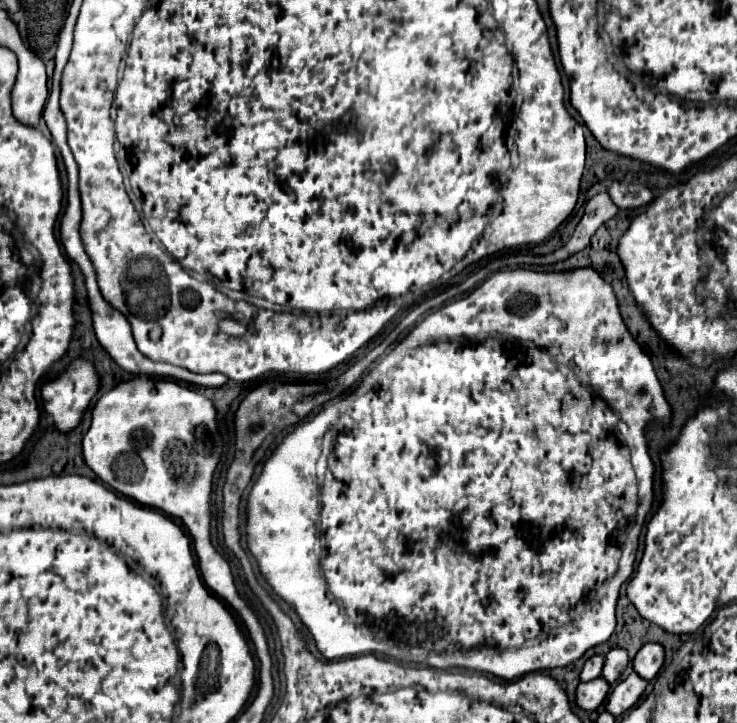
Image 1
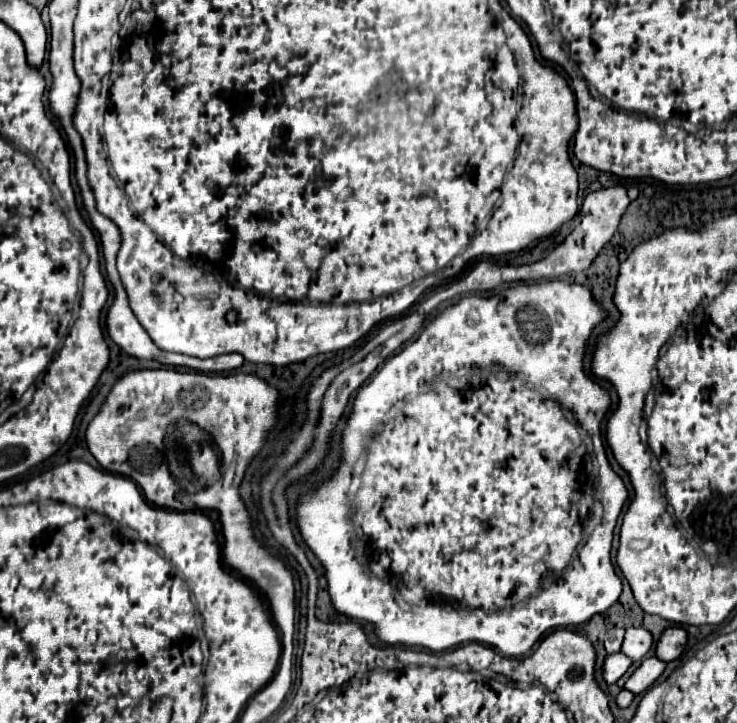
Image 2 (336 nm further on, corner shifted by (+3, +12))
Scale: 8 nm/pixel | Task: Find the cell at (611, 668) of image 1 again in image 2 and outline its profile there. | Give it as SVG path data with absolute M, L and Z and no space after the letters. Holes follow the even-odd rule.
M628 628L622 644L622 652L632 660L642 660L652 648L652 634L644 628Z

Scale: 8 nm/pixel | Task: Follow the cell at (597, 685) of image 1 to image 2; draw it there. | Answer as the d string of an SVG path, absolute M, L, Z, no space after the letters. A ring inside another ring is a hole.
M622 652L610 654L604 662L604 680L608 684L614 684L616 680L620 680L628 672L630 666L632 666L632 660L628 656L624 656Z

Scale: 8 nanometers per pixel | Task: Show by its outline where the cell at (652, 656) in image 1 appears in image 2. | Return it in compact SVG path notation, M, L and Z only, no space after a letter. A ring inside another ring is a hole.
M672 626L672 628L664 630L664 634L656 646L656 656L664 662L676 660L684 650L686 640L688 640L688 632L680 626Z

